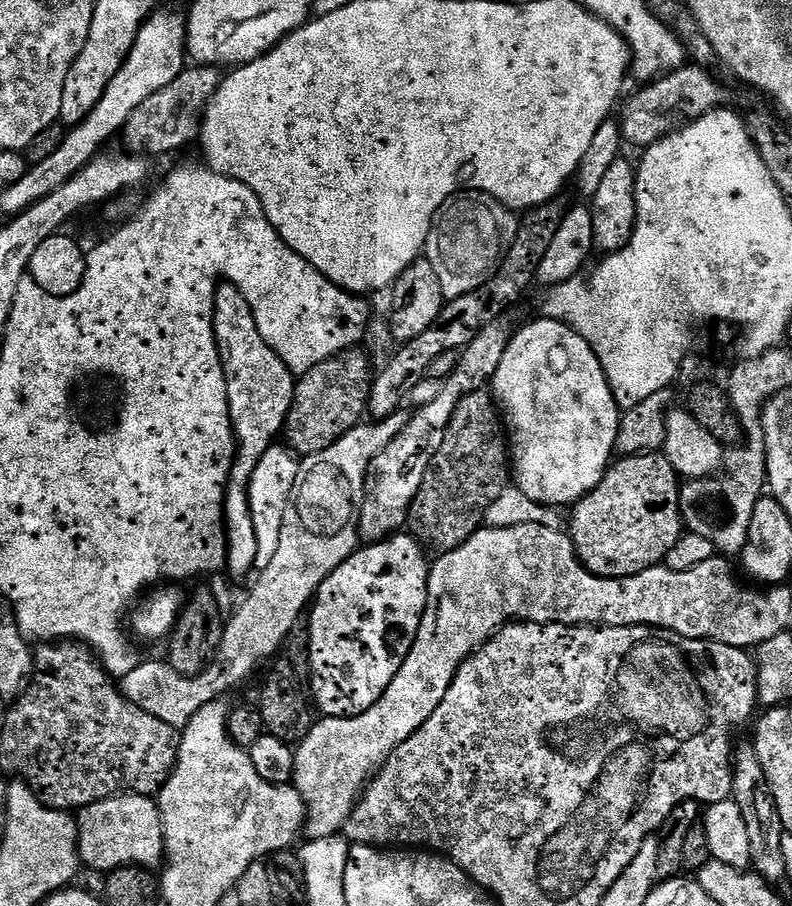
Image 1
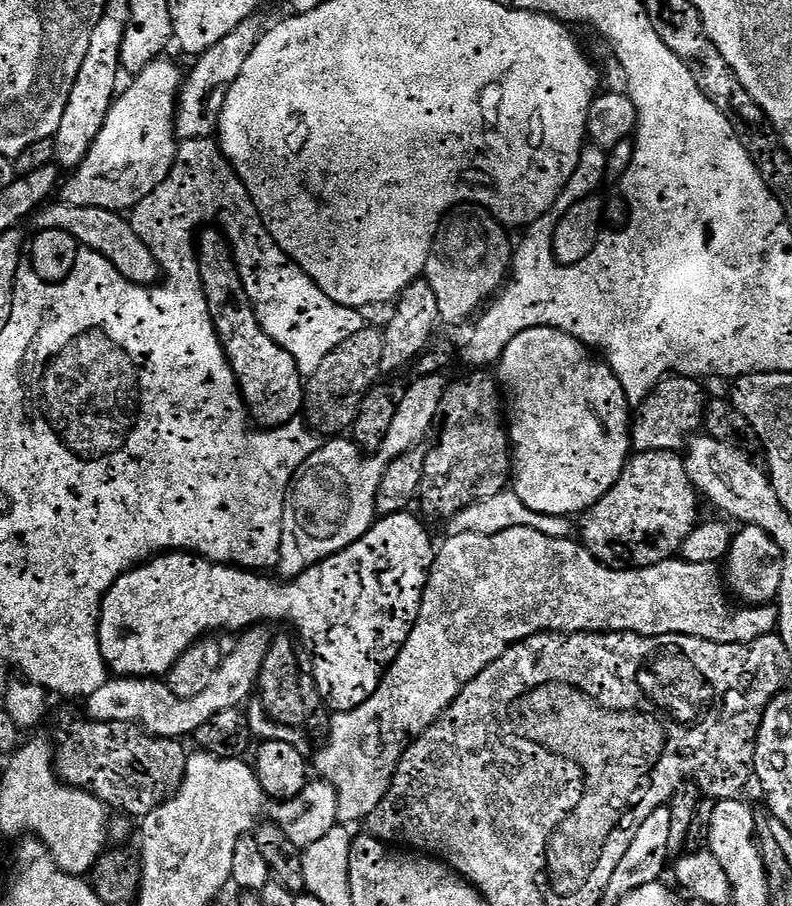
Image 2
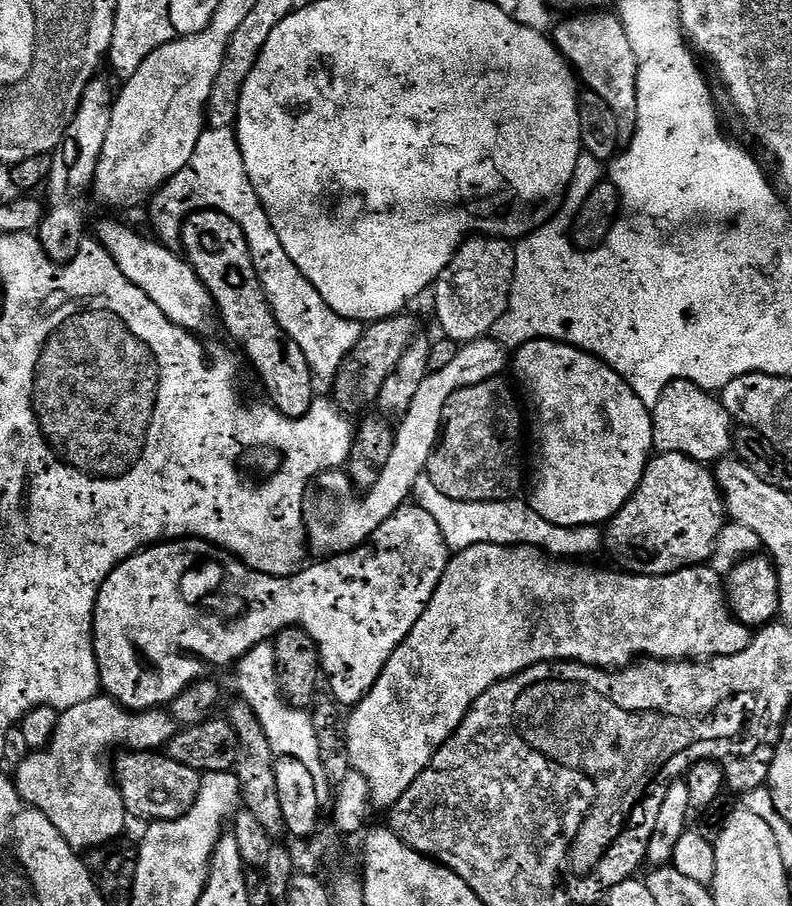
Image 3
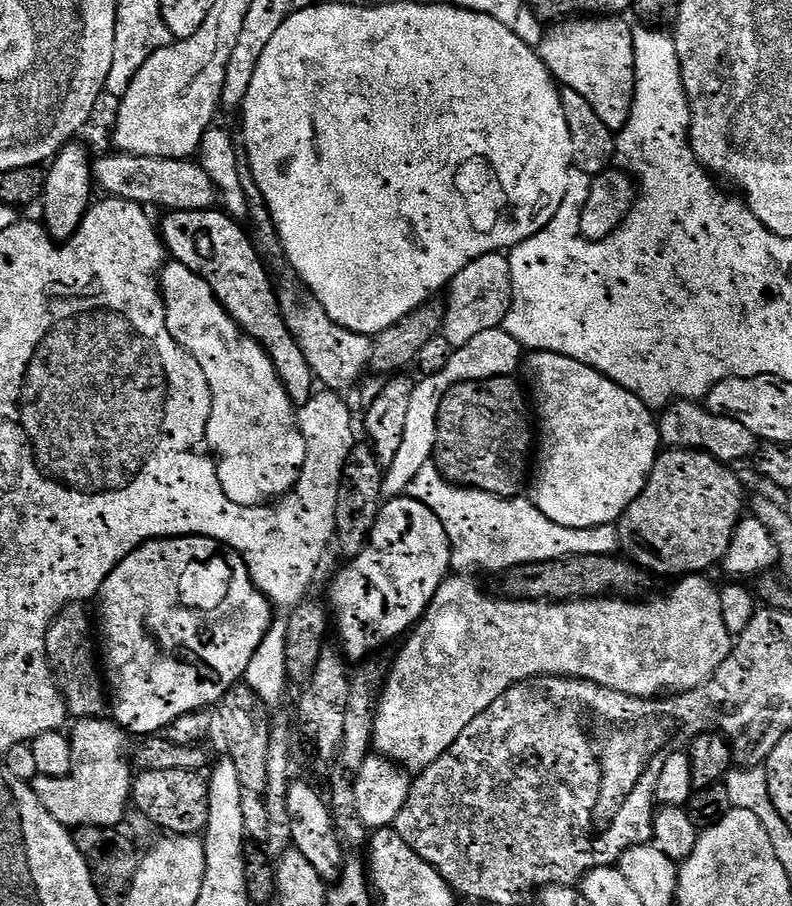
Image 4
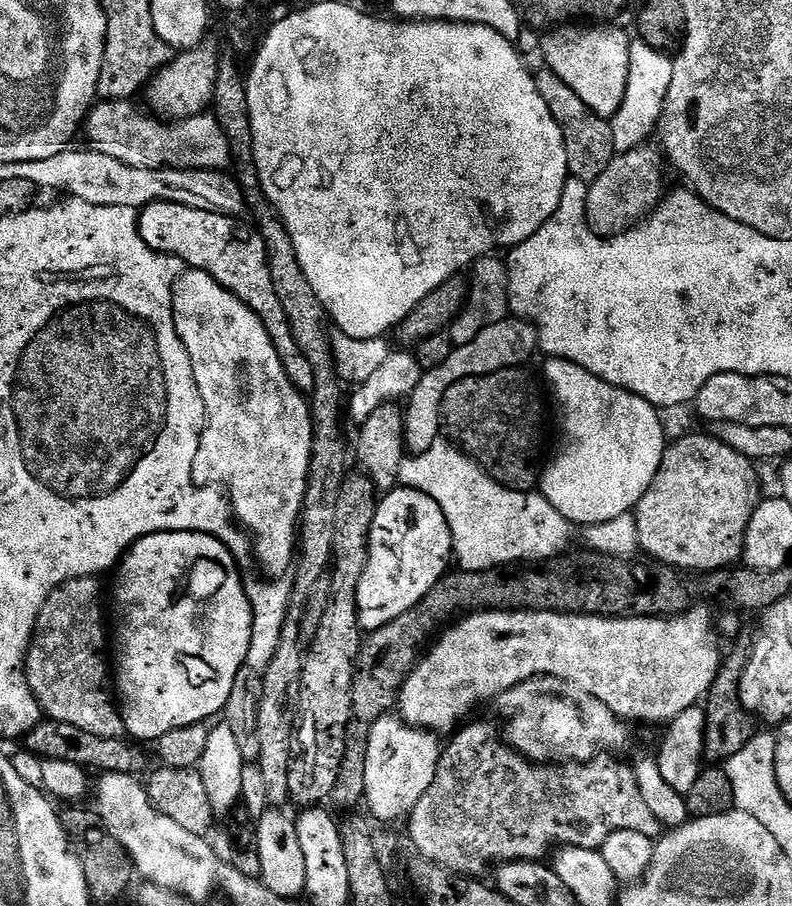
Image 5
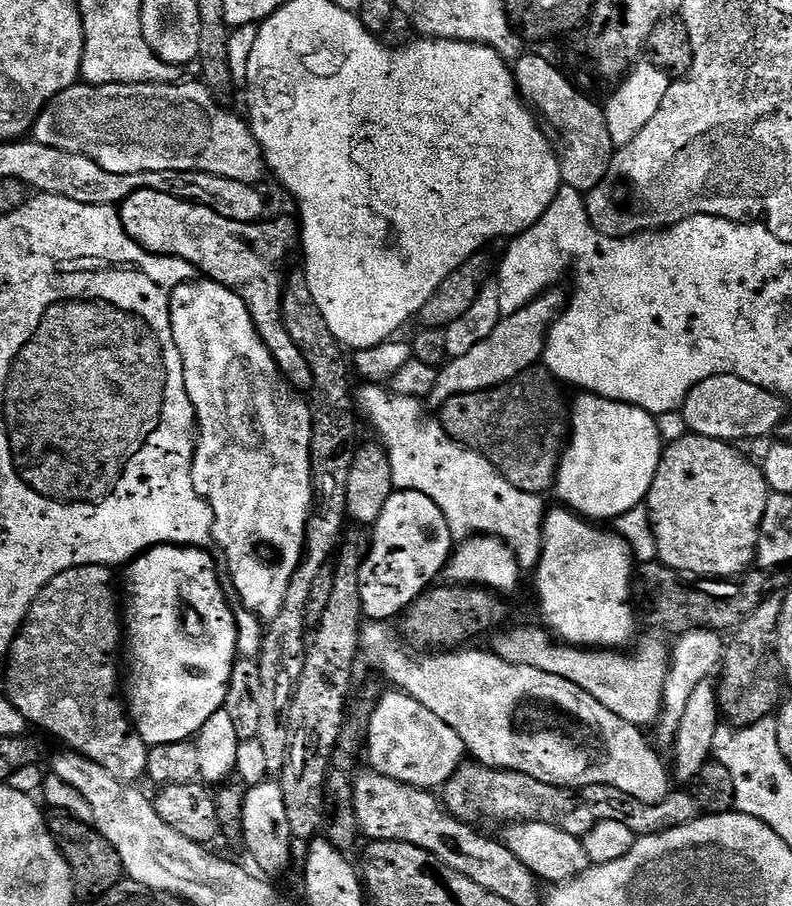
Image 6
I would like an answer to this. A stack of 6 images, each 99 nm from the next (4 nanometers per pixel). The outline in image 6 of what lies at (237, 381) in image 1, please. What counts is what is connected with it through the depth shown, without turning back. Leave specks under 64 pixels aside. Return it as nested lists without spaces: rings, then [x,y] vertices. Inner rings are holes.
[[[138,190],[121,200],[118,209],[126,234],[138,246],[156,256],[184,259],[192,264],[201,277],[213,280],[215,284],[226,286],[234,294],[238,294],[238,298],[242,298],[242,302],[246,302],[246,310],[250,310],[250,318],[256,324],[266,350],[270,350],[270,354],[274,358],[278,370],[284,375],[284,379],[297,392],[301,394],[311,393],[310,366],[306,366],[306,358],[302,358],[302,350],[298,350],[298,346],[294,346],[294,342],[286,330],[282,320],[282,306],[280,305],[284,297],[286,279],[284,263],[288,260],[288,251],[294,246],[297,247],[300,238],[300,230],[293,217],[291,220],[288,216],[280,216],[277,220],[270,221],[269,224],[264,224],[265,222],[243,224],[242,222],[234,222],[230,218],[222,218],[222,214],[214,214],[214,210],[201,204],[194,204],[191,200],[179,200],[170,194],[158,194],[158,190]]]

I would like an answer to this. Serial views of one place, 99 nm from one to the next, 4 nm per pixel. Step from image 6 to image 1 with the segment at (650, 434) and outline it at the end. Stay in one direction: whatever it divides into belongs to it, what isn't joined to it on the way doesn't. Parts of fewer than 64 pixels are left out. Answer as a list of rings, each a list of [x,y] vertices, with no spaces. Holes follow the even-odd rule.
[[[539,319],[534,321],[533,324],[526,325],[521,332],[519,329],[513,335],[512,341],[506,346],[506,354],[502,354],[502,362],[498,366],[490,388],[498,401],[499,407],[502,409],[503,415],[506,417],[507,427],[510,429],[510,468],[514,473],[515,487],[519,488],[522,494],[526,494],[526,498],[530,498],[539,504],[549,506],[565,504],[565,506],[571,506],[583,498],[590,490],[594,490],[594,486],[598,486],[598,482],[602,482],[604,473],[608,471],[613,463],[622,409],[616,405],[616,399],[612,393],[612,388],[608,384],[606,374],[602,370],[594,350],[587,342],[569,324],[564,324],[561,320]]]

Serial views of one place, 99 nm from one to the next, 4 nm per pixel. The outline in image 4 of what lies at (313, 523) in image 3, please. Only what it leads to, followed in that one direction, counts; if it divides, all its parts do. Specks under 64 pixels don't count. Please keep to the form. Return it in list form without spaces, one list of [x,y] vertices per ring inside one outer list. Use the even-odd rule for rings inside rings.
[[[504,327],[482,330],[475,338],[470,338],[466,346],[453,351],[450,362],[442,366],[432,376],[424,376],[423,379],[413,387],[410,398],[410,411],[406,418],[406,431],[402,434],[402,446],[398,454],[394,454],[394,462],[387,465],[384,474],[383,495],[395,498],[407,493],[412,479],[419,474],[422,466],[426,466],[432,459],[436,450],[436,435],[438,426],[438,410],[442,398],[452,387],[464,380],[491,380],[498,376],[512,376],[519,373],[522,368],[522,349],[520,343],[510,334],[506,334]]]

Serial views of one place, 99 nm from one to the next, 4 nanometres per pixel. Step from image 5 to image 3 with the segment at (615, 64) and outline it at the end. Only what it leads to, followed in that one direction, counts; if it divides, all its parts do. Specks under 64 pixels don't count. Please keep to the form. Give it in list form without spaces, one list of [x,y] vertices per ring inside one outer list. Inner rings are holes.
[[[610,12],[581,13],[557,26],[552,41],[589,91],[610,106],[615,117],[615,142],[619,151],[629,148],[637,129],[637,59],[626,39],[625,28]]]

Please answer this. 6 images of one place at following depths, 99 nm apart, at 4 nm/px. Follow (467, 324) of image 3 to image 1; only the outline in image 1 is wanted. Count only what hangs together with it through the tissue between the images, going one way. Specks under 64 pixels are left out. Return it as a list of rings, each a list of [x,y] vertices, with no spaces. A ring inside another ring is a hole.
[[[457,192],[439,208],[432,219],[432,229],[424,244],[423,255],[434,266],[442,281],[445,301],[478,290],[502,266],[508,248],[514,242],[520,220],[513,209],[485,192]]]

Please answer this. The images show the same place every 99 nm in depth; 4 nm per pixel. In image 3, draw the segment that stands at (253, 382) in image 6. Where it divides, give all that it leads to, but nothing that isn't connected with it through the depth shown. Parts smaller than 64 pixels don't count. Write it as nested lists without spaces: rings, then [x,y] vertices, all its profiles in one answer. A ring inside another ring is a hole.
[[[104,220],[96,228],[95,239],[109,252],[122,274],[134,287],[142,290],[158,309],[180,328],[193,334],[201,334],[214,324],[212,296],[198,278],[198,274],[188,265],[183,255],[175,256],[171,247],[155,239],[143,240],[138,233],[114,220]]]

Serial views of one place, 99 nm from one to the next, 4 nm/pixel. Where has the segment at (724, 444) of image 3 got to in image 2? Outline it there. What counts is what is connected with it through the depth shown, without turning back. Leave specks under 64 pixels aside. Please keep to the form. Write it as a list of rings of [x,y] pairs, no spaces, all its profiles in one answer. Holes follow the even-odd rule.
[[[673,375],[649,391],[632,422],[632,447],[636,452],[674,452],[683,449],[701,431],[706,395],[700,384],[703,383],[691,376]]]

